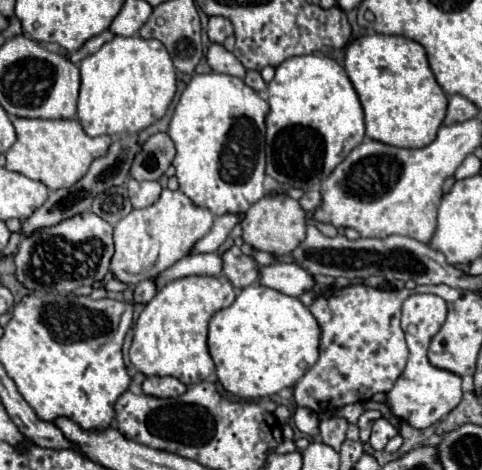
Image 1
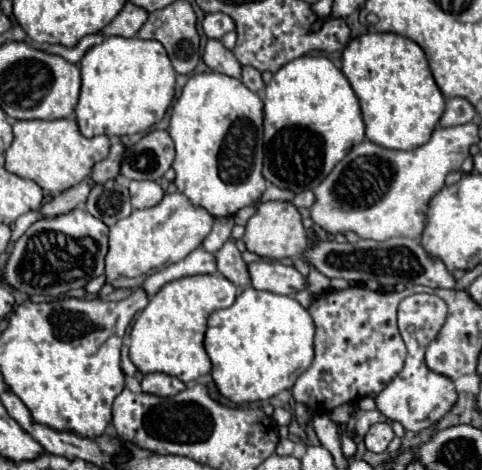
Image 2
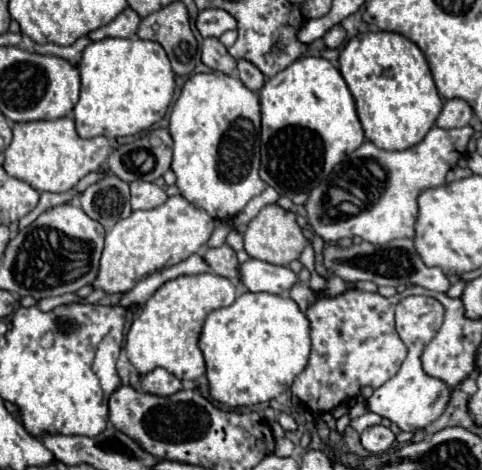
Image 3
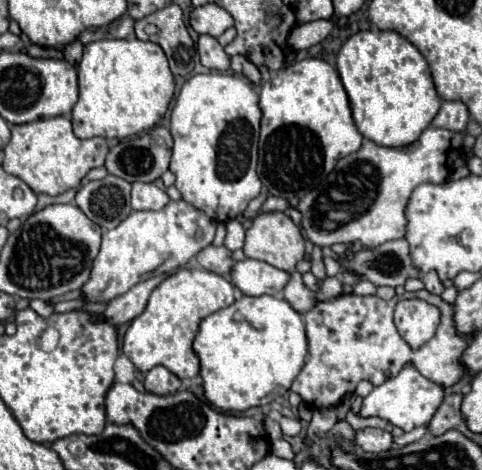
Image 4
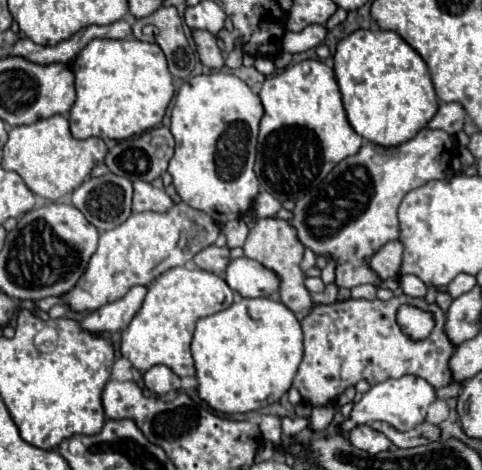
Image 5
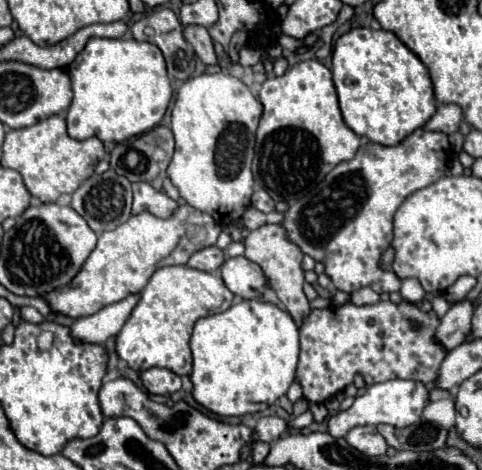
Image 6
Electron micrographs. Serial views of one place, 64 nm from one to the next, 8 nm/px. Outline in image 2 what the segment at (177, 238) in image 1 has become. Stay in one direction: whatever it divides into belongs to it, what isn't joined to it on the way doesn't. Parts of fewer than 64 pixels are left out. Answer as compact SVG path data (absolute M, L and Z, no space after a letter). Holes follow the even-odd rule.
M166 194L160 204L134 210L128 218L118 220L110 230L108 254L106 254L106 284L114 288L138 288L142 280L152 272L170 262L186 258L192 250L200 248L204 238L210 234L214 218L204 208L194 206L184 194Z

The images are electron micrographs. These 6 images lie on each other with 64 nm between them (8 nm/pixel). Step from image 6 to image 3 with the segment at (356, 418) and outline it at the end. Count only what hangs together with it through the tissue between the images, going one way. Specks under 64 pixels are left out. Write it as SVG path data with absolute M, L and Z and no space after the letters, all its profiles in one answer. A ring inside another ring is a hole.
M410 354L404 360L398 374L374 390L374 394L366 402L366 408L368 412L388 418L400 430L414 432L414 430L424 430L428 424L432 424L444 412L448 400L450 400L450 388L442 380L426 376L420 358L416 354Z

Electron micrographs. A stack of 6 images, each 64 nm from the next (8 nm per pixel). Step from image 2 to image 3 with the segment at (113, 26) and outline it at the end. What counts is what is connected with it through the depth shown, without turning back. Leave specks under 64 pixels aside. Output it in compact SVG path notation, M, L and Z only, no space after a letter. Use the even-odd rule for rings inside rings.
M126 8L110 24L106 24L106 26L90 32L88 38L92 42L94 40L102 40L102 38L134 38L138 24L140 24L140 16L136 16L136 12L132 12L130 8Z

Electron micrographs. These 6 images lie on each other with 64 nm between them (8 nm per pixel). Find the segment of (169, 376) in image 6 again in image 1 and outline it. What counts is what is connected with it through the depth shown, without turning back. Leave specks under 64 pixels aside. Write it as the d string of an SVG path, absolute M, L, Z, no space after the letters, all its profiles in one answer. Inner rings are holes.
M148 376L142 384L144 394L156 396L156 398L174 398L186 392L186 386L172 376Z

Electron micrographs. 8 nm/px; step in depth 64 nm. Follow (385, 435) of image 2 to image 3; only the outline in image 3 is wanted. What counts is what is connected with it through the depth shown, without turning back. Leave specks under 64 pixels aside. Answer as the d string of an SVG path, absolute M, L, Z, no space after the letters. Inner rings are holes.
M372 426L360 434L362 448L370 454L382 454L386 452L394 442L394 432L386 426Z

